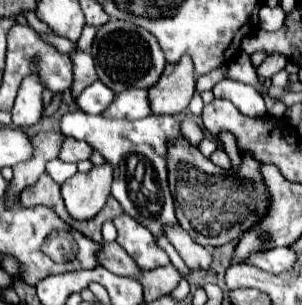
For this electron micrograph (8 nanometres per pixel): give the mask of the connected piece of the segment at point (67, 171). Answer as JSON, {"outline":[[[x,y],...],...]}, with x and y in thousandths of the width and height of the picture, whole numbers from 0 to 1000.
{"outline":[[[172,521],[152,534],[152,567],[185,593],[185,600],[212,600],[212,587],[225,587],[232,574],[252,567],[252,541],[238,534],[212,534],[199,521]]]}

